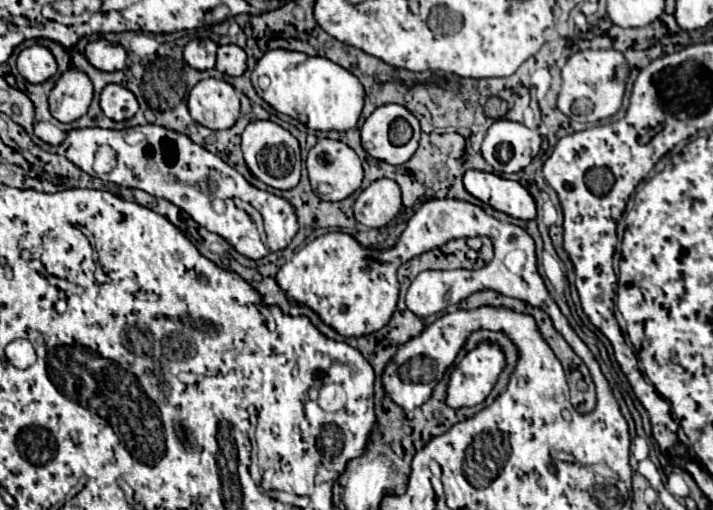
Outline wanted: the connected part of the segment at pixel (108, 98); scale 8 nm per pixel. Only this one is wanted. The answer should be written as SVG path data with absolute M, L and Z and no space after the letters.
M108 84L108 86L102 90L100 106L102 106L102 112L104 112L110 120L114 120L114 122L130 120L130 118L134 118L134 114L138 112L138 102L136 102L136 98L132 96L130 90L126 90L126 88L120 86L120 84Z

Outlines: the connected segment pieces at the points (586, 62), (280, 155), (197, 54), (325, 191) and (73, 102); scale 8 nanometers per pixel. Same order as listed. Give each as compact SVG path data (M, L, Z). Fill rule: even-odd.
M584 50L568 58L562 68L562 88L558 94L558 108L576 122L600 122L614 116L624 98L628 64L616 50Z
M270 120L250 122L242 134L242 152L250 172L266 186L276 190L292 190L294 186L298 186L300 168L302 168L300 146L298 146L298 140L282 126Z
M192 40L184 48L184 60L196 70L212 70L218 46L212 40Z
M330 138L318 140L318 144L308 152L306 168L308 168L312 190L318 194L320 200L328 200L328 202L340 202L340 200L348 198L352 192L356 192L360 188L362 178L364 178L362 162L356 156L356 152L350 146L346 146L344 142L330 140Z
M76 70L64 72L50 92L50 112L62 124L70 124L84 116L90 102L92 82L86 74Z

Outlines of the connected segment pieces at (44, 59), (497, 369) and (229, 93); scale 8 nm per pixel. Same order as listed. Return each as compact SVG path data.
M42 46L24 48L18 56L18 72L30 84L44 84L56 74L56 60L54 56Z
M482 344L474 352L466 354L452 372L446 402L452 408L480 404L490 394L504 366L504 354L492 344Z
M206 78L192 88L188 110L198 124L210 130L226 130L240 118L240 100L228 82Z

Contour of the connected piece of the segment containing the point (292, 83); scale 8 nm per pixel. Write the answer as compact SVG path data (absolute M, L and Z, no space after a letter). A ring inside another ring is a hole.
M288 50L266 52L258 60L252 72L252 84L258 96L264 102L268 102L276 112L292 116L302 124L306 124L308 128L322 132L330 132L330 130L346 132L354 128L358 124L364 106L364 88L352 72L330 62L328 58L320 58L320 56L312 58L302 52L288 52ZM260 76L270 78L268 90L258 88Z

